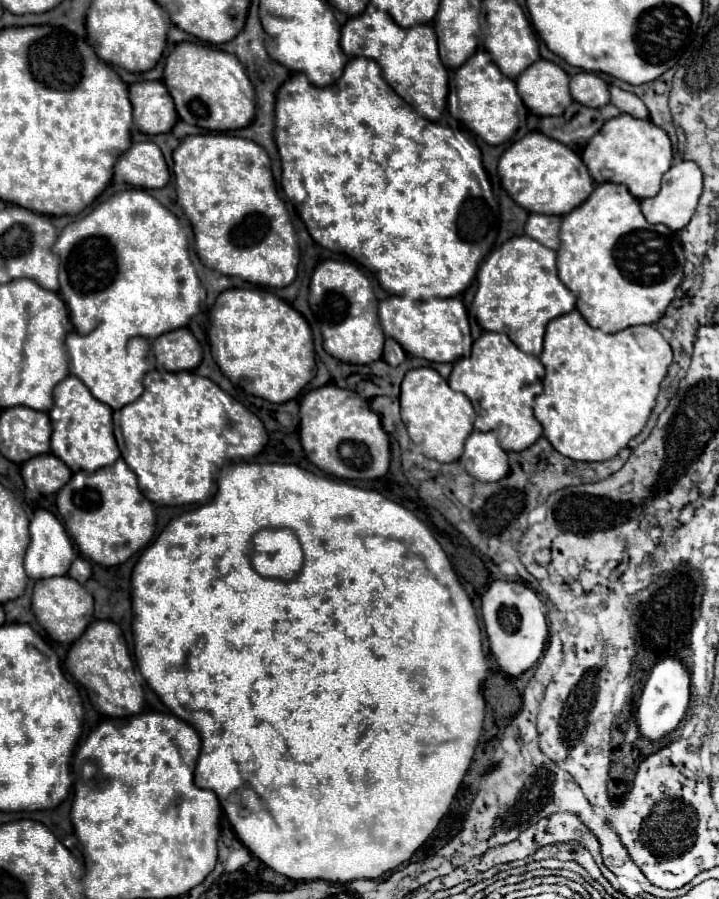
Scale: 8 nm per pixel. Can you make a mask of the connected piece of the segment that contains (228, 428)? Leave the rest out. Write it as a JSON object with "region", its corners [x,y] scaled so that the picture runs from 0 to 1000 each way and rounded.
{"region":[[[266,413],[203,415],[197,442],[159,457],[157,479],[168,508],[189,526],[197,548],[217,562],[289,557],[298,551],[298,526],[314,513],[359,506],[373,493],[353,459]]]}

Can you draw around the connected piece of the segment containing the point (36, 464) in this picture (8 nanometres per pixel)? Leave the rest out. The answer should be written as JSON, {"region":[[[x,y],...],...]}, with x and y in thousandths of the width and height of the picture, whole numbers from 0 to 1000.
{"region":[[[72,504],[45,508],[31,517],[31,533],[42,546],[78,548],[97,535],[97,531],[100,524]]]}

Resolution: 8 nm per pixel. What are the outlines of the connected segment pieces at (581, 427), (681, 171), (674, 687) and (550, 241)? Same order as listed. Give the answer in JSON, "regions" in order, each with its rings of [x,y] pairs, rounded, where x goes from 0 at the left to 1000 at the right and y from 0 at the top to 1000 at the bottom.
{"regions":[[[[793,346],[793,348],[782,350],[782,353],[768,355],[768,357],[759,362],[757,390],[754,390],[754,395],[751,395],[751,402],[754,402],[754,406],[757,406],[758,409],[755,435],[754,437],[748,437],[748,442],[745,442],[743,451],[740,451],[740,455],[743,462],[745,462],[745,466],[751,468],[751,473],[754,473],[754,477],[757,477],[757,486],[768,493],[768,497],[771,497],[776,504],[793,508],[796,513],[843,513],[843,511],[851,511],[862,499],[868,499],[868,497],[873,495],[873,491],[876,491],[879,486],[885,486],[885,484],[893,479],[893,475],[898,473],[898,468],[901,468],[901,464],[904,464],[904,459],[907,459],[907,455],[910,455],[910,451],[912,451],[912,442],[915,442],[915,435],[918,435],[918,426],[924,424],[924,419],[926,419],[926,415],[929,415],[929,408],[932,408],[932,404],[935,404],[935,388],[932,388],[932,384],[926,382],[926,377],[924,377],[907,362],[882,362],[882,364],[871,364],[871,366],[865,366],[865,368],[860,368],[860,370],[846,373],[846,370],[837,370],[834,366],[821,364],[804,346]]],[[[946,179],[937,181],[921,197],[921,210],[912,219],[907,221],[893,221],[890,230],[896,241],[901,244],[901,248],[921,248],[935,257],[946,257],[951,255],[971,228],[971,219],[976,215],[976,190],[965,179]]],[[[937,731],[918,735],[907,744],[907,749],[893,766],[893,773],[890,773],[890,784],[887,784],[887,793],[885,793],[887,815],[901,824],[915,824],[915,822],[926,820],[929,815],[935,815],[943,809],[943,804],[954,795],[957,782],[960,782],[960,751],[957,751],[957,746]]],[[[737,239],[729,255],[734,264],[773,279],[779,273],[779,266],[776,266],[779,248],[782,248],[782,241],[773,241],[773,239]]]]}

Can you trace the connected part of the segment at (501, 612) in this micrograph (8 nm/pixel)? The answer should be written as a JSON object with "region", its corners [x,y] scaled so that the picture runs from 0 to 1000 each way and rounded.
{"region":[[[687,646],[670,662],[670,689],[676,695],[682,724],[704,751],[720,753],[737,744],[757,726],[762,713],[762,695],[757,671],[723,646]]]}

